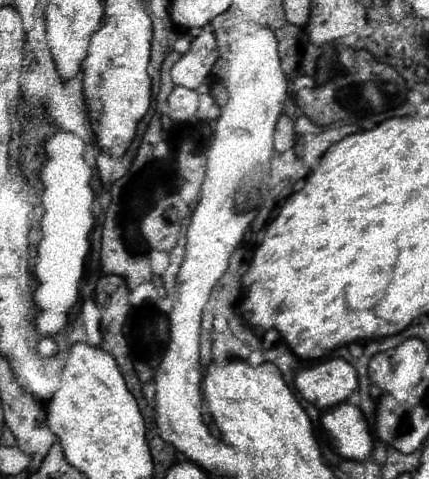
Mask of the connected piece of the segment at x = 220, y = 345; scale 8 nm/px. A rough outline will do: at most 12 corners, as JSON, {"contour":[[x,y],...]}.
{"contour":[[229,329],[213,333],[215,359],[247,357],[251,345]]}

